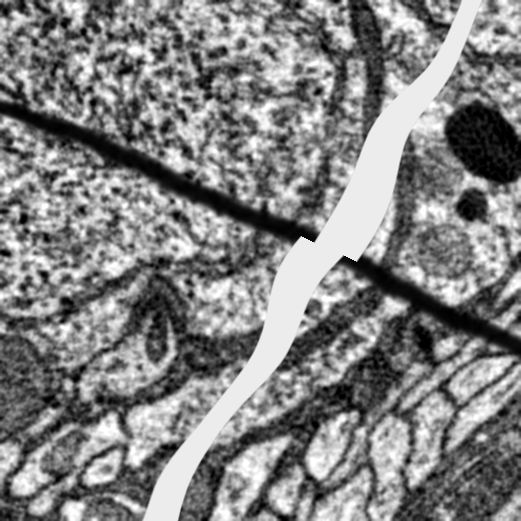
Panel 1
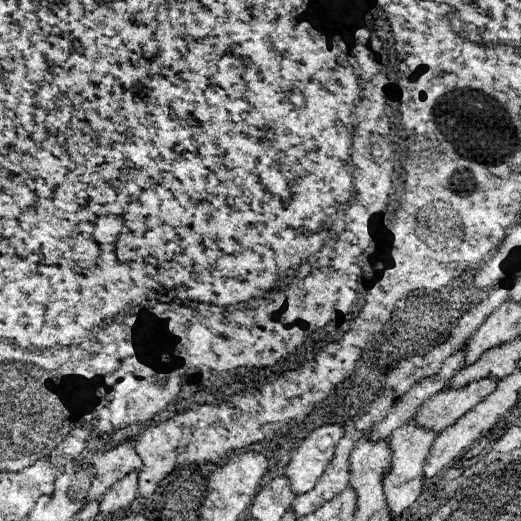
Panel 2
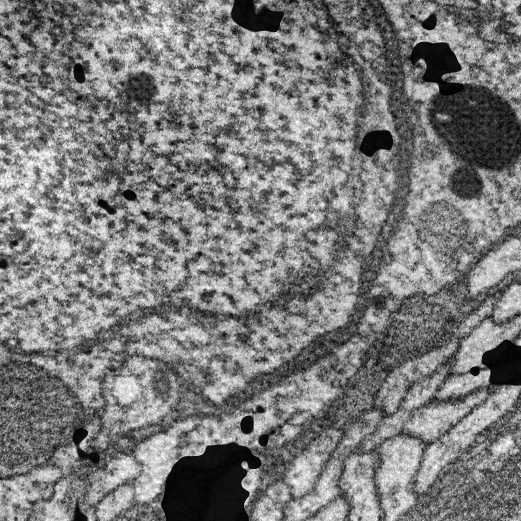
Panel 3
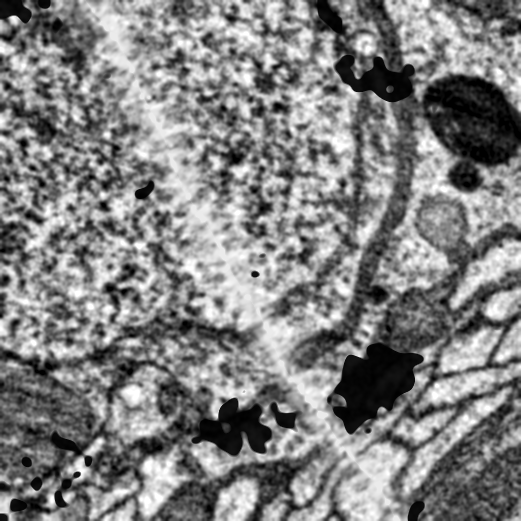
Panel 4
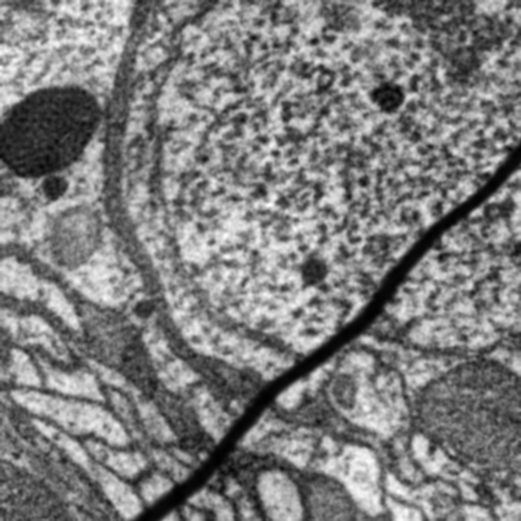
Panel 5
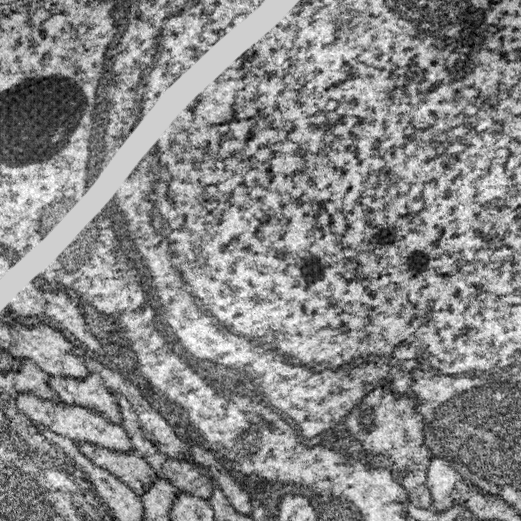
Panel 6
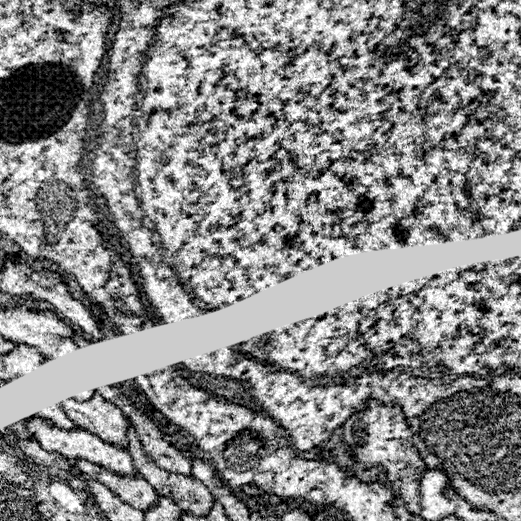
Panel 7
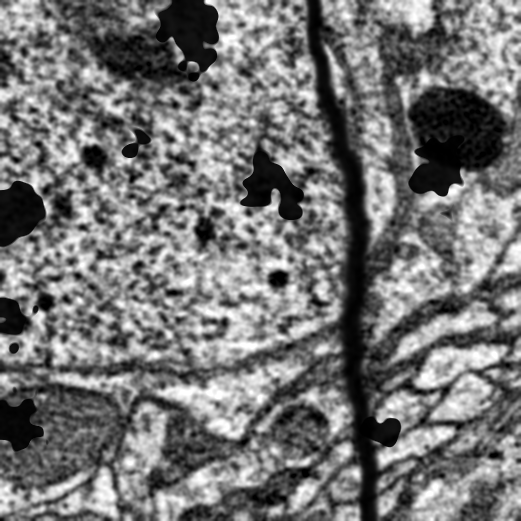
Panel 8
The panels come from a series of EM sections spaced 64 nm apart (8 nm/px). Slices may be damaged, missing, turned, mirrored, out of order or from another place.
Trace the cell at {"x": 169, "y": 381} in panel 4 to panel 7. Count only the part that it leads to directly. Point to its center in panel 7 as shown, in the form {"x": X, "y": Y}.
{"x": 378, "y": 435}

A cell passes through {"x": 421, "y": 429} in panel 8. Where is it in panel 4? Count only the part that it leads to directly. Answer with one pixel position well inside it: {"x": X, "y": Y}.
{"x": 448, "y": 390}

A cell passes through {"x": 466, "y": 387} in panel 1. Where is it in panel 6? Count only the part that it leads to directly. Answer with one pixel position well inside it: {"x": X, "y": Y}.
{"x": 130, "y": 468}

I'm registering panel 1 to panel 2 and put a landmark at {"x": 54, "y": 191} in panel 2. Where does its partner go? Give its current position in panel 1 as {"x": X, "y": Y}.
{"x": 55, "y": 167}

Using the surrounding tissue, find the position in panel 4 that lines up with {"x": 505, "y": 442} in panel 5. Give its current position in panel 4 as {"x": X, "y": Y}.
{"x": 14, "y": 454}

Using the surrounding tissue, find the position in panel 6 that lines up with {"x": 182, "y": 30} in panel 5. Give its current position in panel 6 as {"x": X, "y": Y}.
{"x": 170, "y": 21}

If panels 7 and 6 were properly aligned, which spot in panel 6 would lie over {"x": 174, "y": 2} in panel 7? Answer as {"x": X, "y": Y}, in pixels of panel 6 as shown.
{"x": 172, "y": 14}

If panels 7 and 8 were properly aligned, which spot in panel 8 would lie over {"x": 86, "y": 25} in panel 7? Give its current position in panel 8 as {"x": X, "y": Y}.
{"x": 406, "y": 48}

